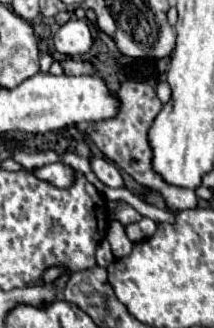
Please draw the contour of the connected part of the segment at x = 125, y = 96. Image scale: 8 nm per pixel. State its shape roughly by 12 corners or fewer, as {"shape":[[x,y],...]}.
{"shape":[[120,84],[118,114],[90,122],[88,138],[172,210],[198,206],[194,190],[152,170],[146,134],[162,108],[156,90]]}

